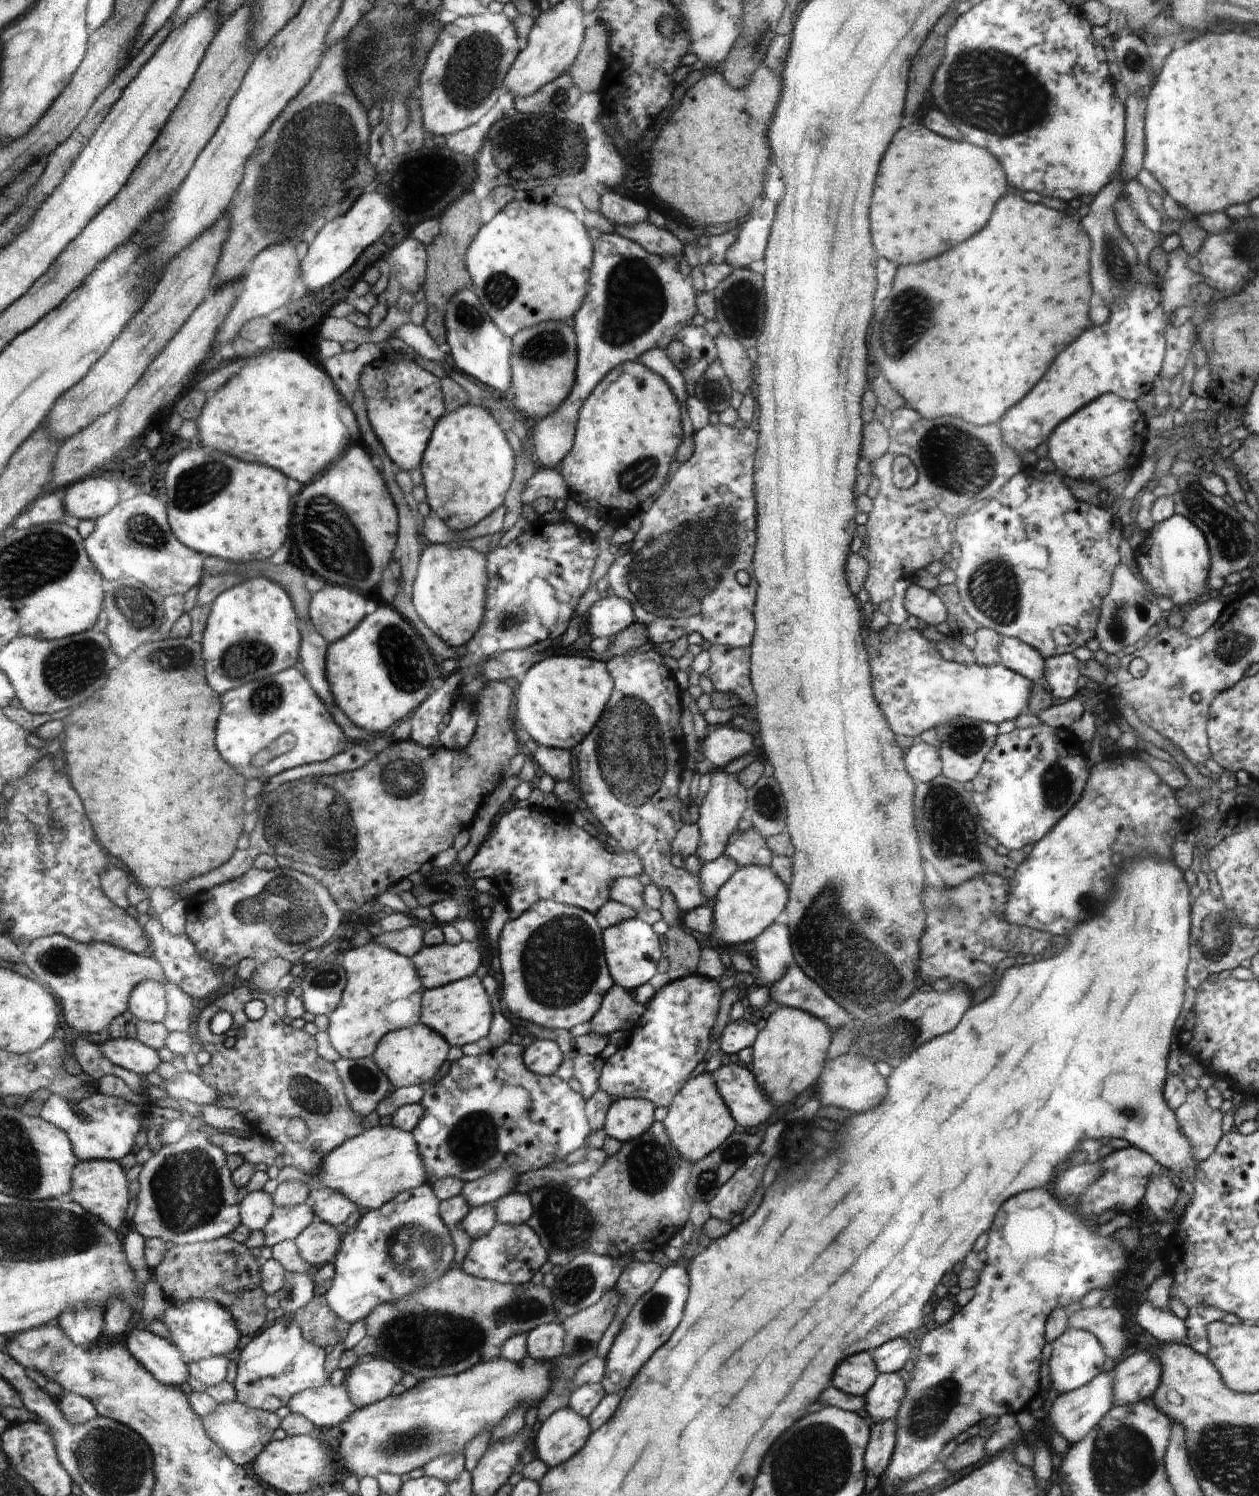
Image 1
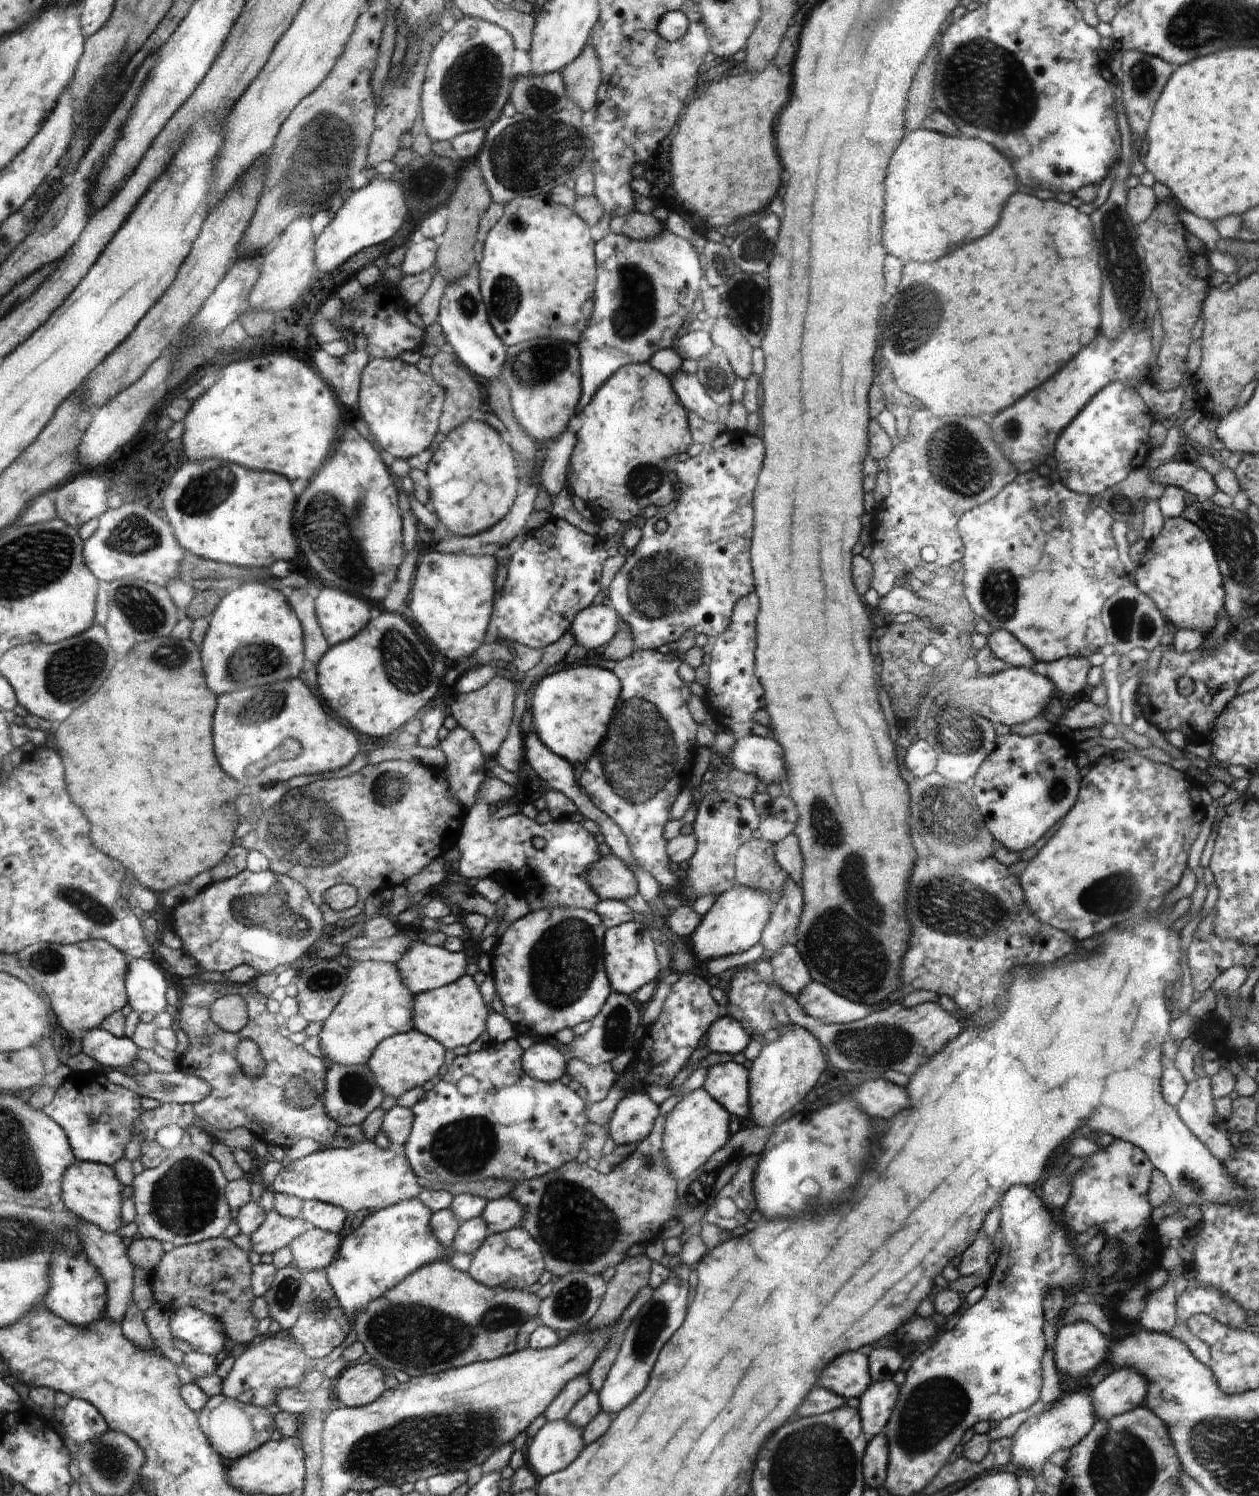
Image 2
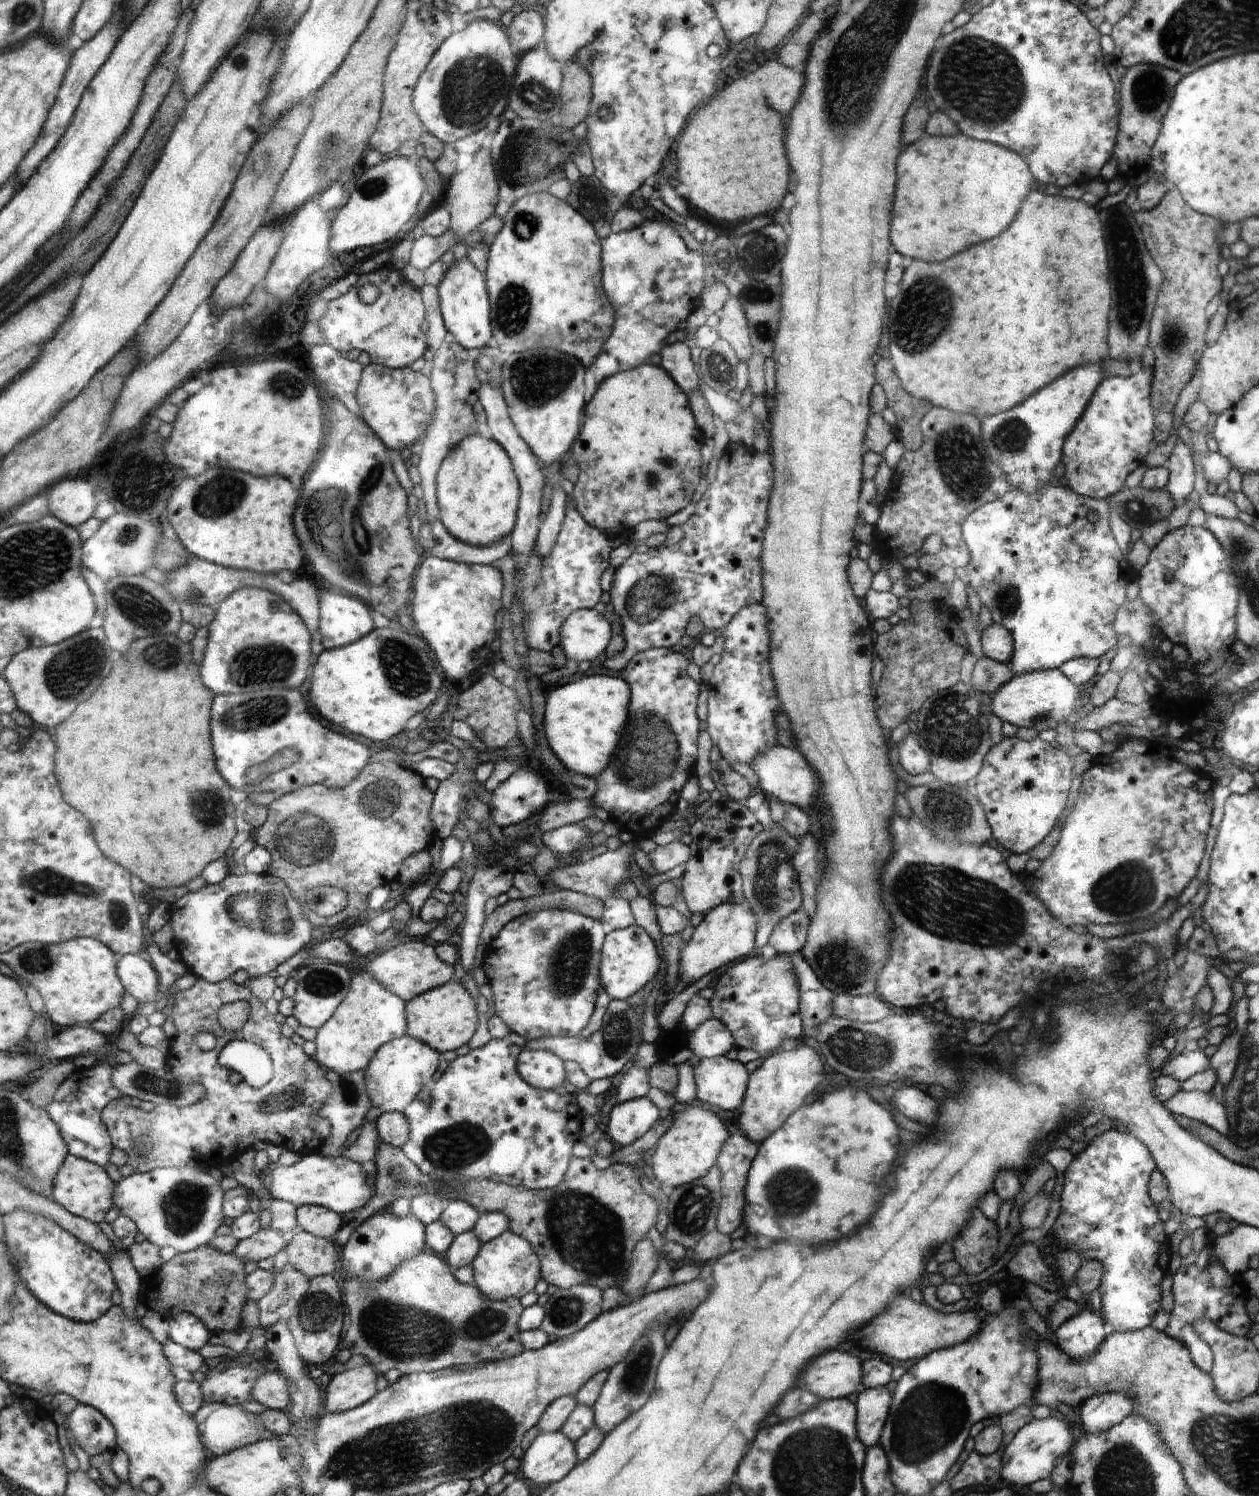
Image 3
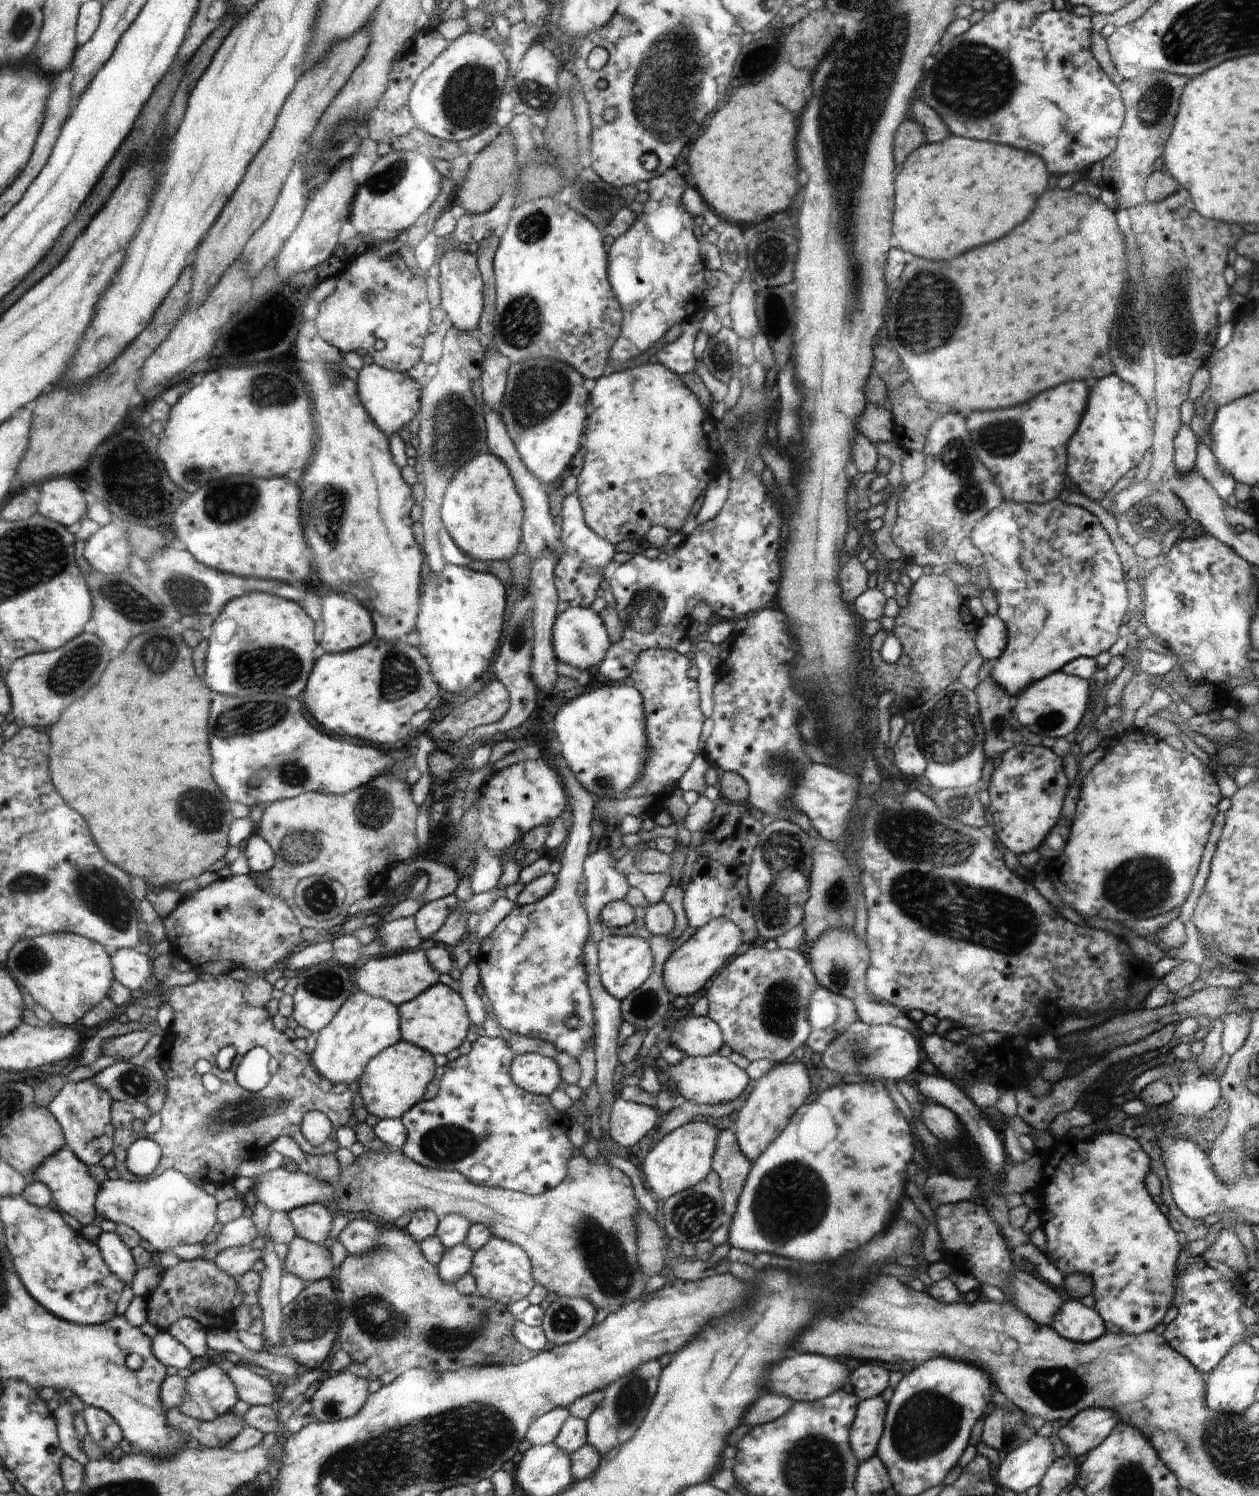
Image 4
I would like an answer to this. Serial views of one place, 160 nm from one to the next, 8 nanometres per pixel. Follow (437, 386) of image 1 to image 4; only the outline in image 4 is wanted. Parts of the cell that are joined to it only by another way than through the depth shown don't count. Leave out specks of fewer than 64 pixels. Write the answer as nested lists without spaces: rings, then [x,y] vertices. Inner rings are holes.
[[[373,363],[364,365],[358,373],[358,390],[362,392],[362,404],[366,404],[366,412],[378,420],[378,428],[386,436],[398,432],[419,414],[421,390],[424,383],[412,378],[409,372],[393,371]]]

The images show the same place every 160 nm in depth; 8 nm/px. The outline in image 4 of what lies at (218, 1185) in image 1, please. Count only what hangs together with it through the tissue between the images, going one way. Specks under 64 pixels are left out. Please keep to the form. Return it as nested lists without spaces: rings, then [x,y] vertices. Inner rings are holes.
[[[170,1169],[157,1177],[146,1180],[140,1179],[112,1179],[101,1185],[101,1194],[98,1195],[97,1209],[101,1218],[115,1223],[135,1228],[153,1247],[155,1252],[161,1253],[170,1250],[178,1244],[204,1244],[208,1232],[216,1224],[216,1198],[206,1194],[208,1186],[200,1186],[186,1173]]]

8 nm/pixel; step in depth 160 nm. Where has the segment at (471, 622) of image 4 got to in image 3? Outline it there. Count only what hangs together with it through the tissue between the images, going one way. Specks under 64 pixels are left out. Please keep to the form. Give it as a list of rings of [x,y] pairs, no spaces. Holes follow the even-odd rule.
[[[427,554],[422,560],[414,580],[409,624],[430,642],[449,681],[468,676],[488,656],[488,646],[496,636],[494,616],[500,610],[502,590],[502,576],[492,565],[458,563]]]

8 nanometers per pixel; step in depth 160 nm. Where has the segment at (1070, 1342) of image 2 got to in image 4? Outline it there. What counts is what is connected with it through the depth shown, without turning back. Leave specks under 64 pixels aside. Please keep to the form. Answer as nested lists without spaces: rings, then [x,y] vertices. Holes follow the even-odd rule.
[[[1064,1301],[1052,1319],[1051,1327],[1066,1340],[1077,1343],[1092,1343],[1100,1339],[1107,1328],[1097,1309],[1083,1303]]]

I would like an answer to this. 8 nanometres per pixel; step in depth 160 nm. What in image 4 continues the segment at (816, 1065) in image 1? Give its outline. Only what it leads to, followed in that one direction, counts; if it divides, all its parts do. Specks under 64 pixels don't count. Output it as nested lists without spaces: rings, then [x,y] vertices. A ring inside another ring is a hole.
[[[801,1062],[774,1064],[773,1070],[756,1080],[735,1122],[735,1135],[744,1156],[752,1163],[760,1158],[770,1143],[786,1128],[794,1112],[804,1106],[806,1100],[810,1100],[810,1096],[814,1096],[814,1072],[810,1072],[810,1068],[805,1068]]]

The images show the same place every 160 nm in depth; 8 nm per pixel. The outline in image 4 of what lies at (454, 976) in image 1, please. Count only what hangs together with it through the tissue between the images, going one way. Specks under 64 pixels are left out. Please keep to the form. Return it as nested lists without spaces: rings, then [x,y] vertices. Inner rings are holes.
[[[422,950],[404,951],[384,958],[372,958],[356,972],[353,978],[355,987],[365,990],[374,997],[388,1001],[400,1008],[419,994],[438,983],[439,972],[429,963],[428,956]]]

